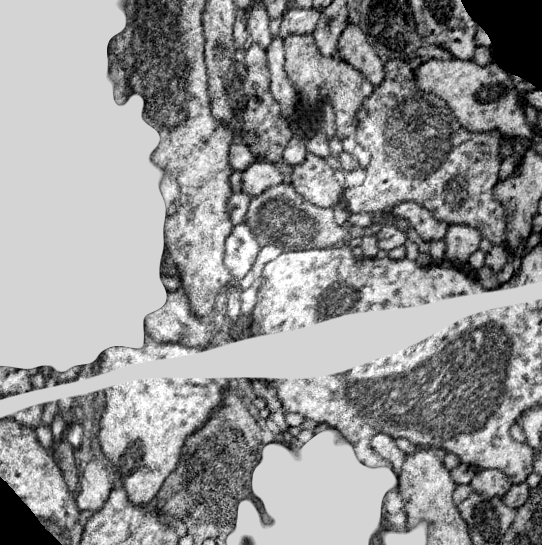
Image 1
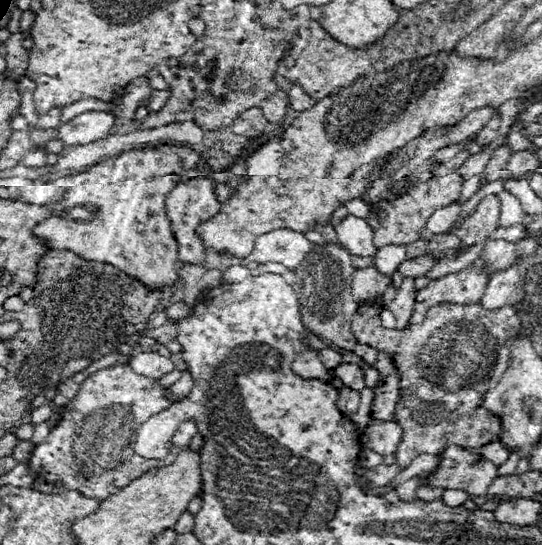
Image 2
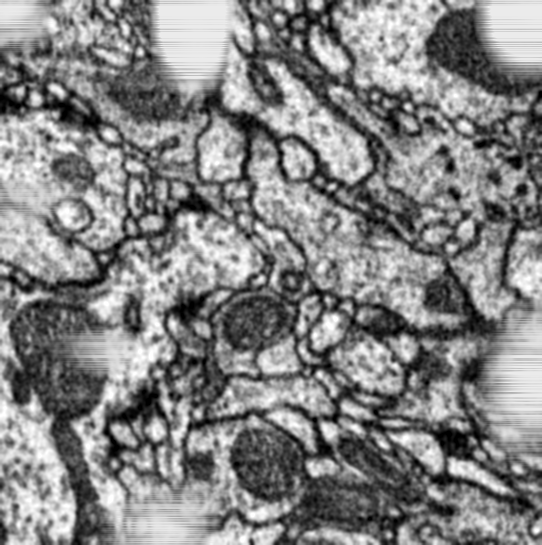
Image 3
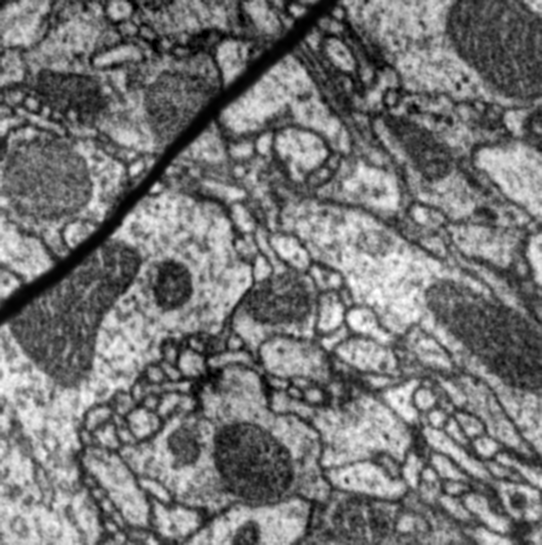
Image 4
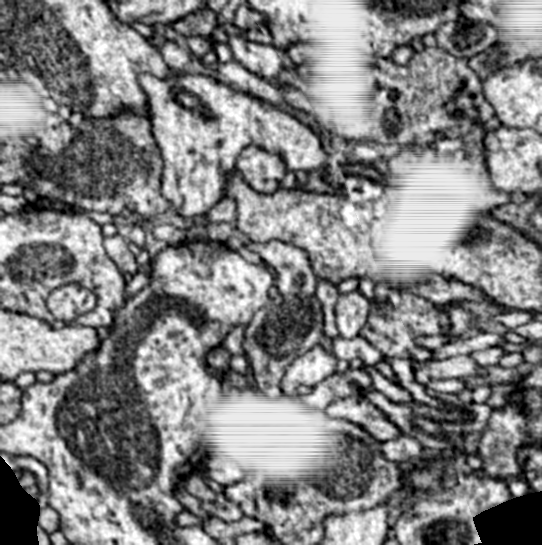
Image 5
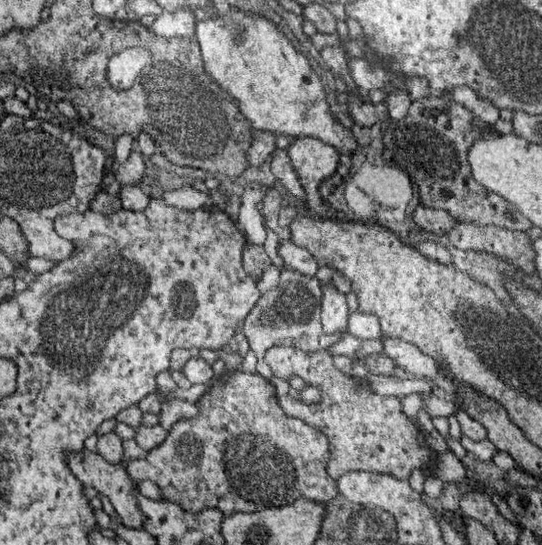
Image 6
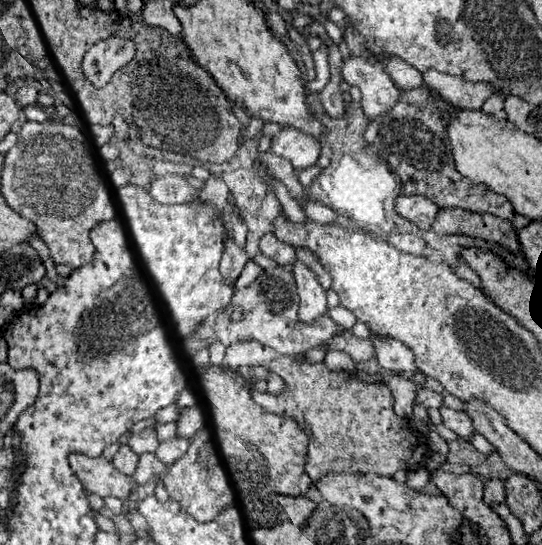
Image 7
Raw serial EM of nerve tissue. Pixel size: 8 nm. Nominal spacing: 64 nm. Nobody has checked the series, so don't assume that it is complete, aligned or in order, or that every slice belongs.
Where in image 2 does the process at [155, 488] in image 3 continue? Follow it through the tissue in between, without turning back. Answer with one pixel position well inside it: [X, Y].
[424, 493]

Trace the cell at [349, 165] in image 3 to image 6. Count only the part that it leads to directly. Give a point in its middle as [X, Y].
[244, 52]

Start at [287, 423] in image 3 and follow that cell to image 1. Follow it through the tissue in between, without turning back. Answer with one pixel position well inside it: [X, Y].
[315, 79]

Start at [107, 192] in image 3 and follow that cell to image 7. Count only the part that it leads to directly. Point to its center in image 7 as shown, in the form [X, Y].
[63, 179]

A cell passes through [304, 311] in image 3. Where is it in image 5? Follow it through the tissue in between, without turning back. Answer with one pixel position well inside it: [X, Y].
[327, 293]

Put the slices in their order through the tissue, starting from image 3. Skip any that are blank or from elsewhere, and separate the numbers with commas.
3, 5, 2, 1, 4, 6, 7

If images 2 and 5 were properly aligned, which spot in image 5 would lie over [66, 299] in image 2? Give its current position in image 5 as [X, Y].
[107, 143]

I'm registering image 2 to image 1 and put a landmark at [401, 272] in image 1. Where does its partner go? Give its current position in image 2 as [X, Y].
[326, 402]

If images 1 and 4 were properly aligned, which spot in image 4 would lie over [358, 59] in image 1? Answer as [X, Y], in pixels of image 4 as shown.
[350, 470]

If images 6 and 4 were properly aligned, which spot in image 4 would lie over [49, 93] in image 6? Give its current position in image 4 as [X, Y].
[58, 102]

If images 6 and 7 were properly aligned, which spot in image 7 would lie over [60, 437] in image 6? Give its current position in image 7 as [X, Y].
[77, 446]

